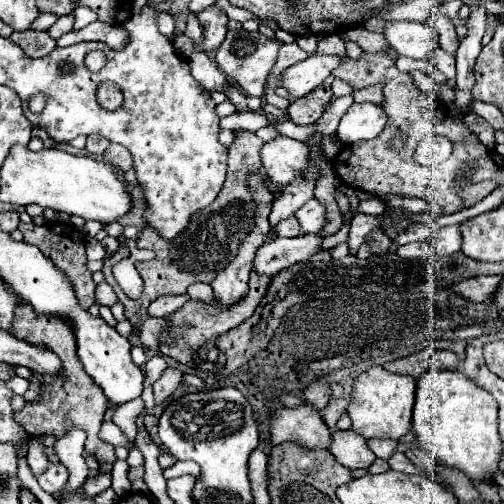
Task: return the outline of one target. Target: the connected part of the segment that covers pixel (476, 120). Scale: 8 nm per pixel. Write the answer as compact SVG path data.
M466 114L466 116L464 116L464 124L480 138L480 142L482 142L486 148L494 150L494 146L496 146L496 142L494 142L494 128L492 128L486 120L482 120L482 118L476 116L476 114Z

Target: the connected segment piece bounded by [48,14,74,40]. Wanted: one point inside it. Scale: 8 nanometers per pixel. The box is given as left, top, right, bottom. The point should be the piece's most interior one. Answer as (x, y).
(64, 24)

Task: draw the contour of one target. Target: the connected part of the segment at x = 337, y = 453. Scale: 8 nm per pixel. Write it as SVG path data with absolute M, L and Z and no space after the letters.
M334 430L330 442L330 454L348 468L368 468L376 456L366 448L366 440L352 430Z

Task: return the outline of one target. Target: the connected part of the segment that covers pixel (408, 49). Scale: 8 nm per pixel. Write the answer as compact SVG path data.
M388 22L384 36L398 54L414 60L428 60L430 50L438 46L438 34L426 22Z

